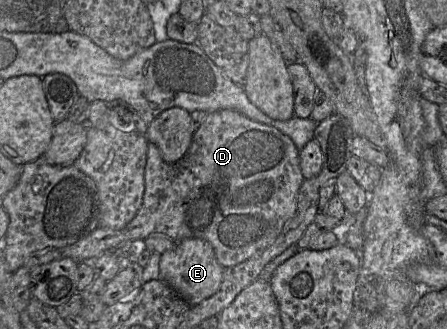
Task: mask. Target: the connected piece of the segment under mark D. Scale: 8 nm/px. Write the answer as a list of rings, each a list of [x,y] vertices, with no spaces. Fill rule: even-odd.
[[[222,109],[208,113],[206,120],[197,130],[195,130],[187,153],[175,163],[166,163],[160,156],[158,148],[153,143],[149,142],[144,179],[145,191],[142,205],[136,216],[126,227],[120,230],[98,227],[85,238],[63,248],[61,250],[63,257],[72,258],[76,262],[80,263],[91,263],[101,254],[105,252],[113,252],[113,250],[125,245],[127,242],[145,240],[149,236],[164,236],[174,242],[179,242],[187,238],[200,238],[206,240],[213,247],[216,259],[222,267],[227,268],[236,266],[272,245],[282,233],[284,228],[293,220],[298,211],[300,189],[305,180],[300,168],[300,152],[290,137],[284,135],[273,126],[253,121],[245,115],[232,109]]]

